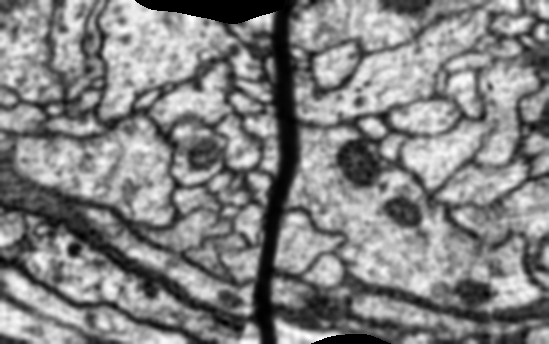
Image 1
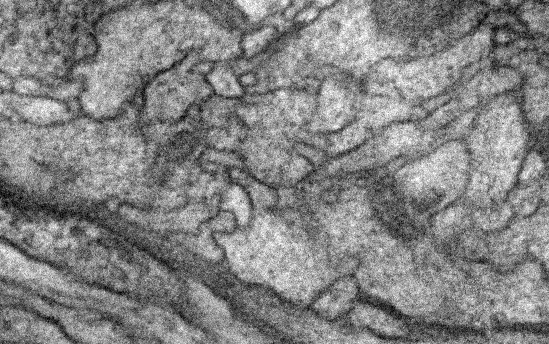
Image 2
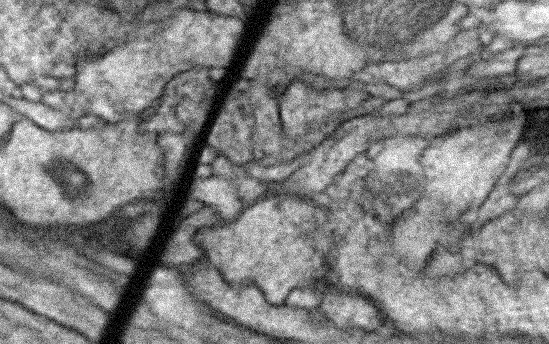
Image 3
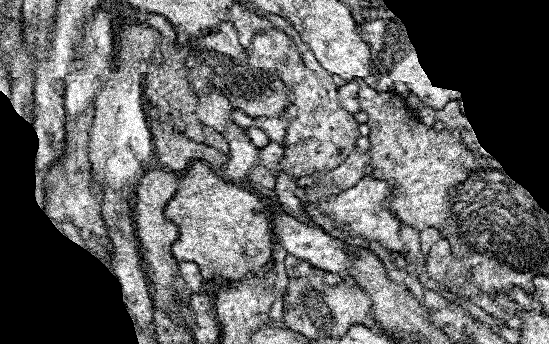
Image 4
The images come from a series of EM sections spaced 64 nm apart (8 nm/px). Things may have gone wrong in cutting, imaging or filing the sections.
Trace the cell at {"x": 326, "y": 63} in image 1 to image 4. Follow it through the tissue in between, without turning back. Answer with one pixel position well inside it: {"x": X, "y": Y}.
{"x": 358, "y": 208}

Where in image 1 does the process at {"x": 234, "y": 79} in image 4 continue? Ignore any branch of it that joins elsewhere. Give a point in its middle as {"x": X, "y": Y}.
{"x": 200, "y": 157}

